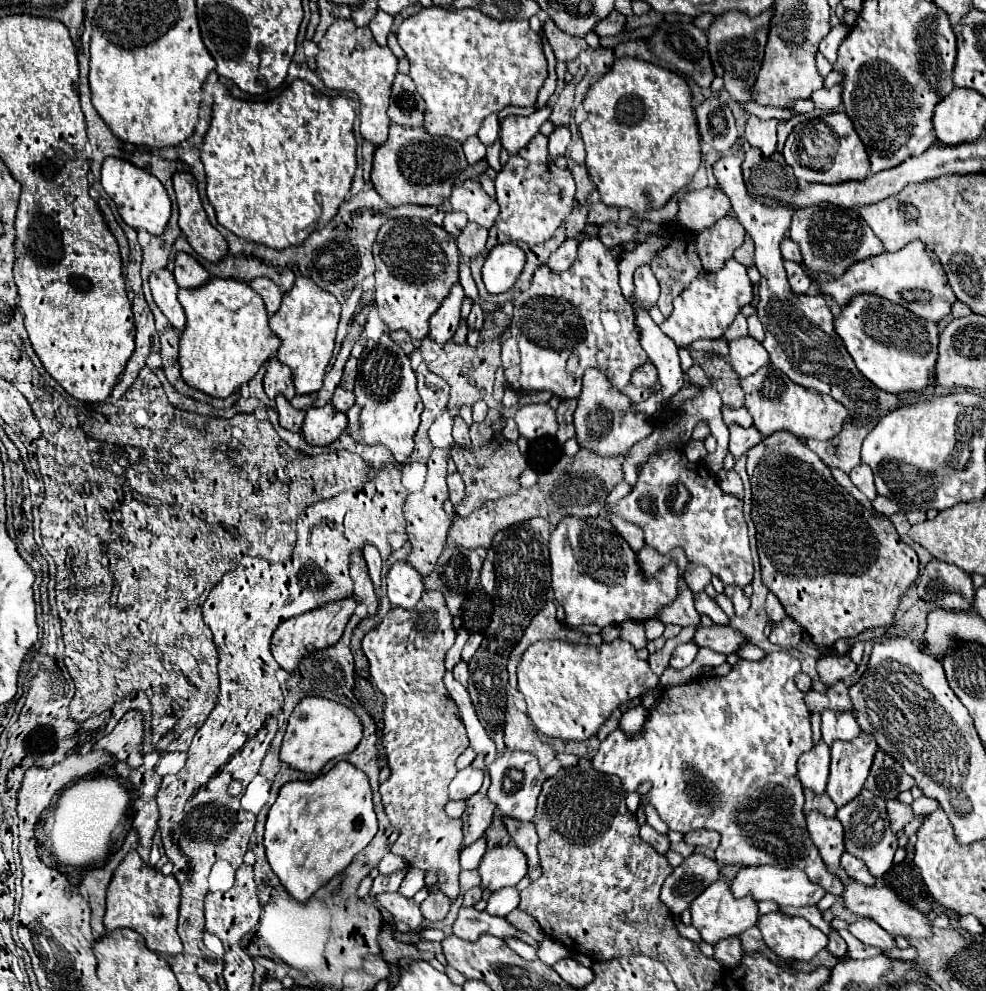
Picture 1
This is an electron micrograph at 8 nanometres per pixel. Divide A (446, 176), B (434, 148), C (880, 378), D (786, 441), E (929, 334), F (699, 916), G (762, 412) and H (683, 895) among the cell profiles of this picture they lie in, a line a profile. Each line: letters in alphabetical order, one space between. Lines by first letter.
A B
C E
D
F
G
H

